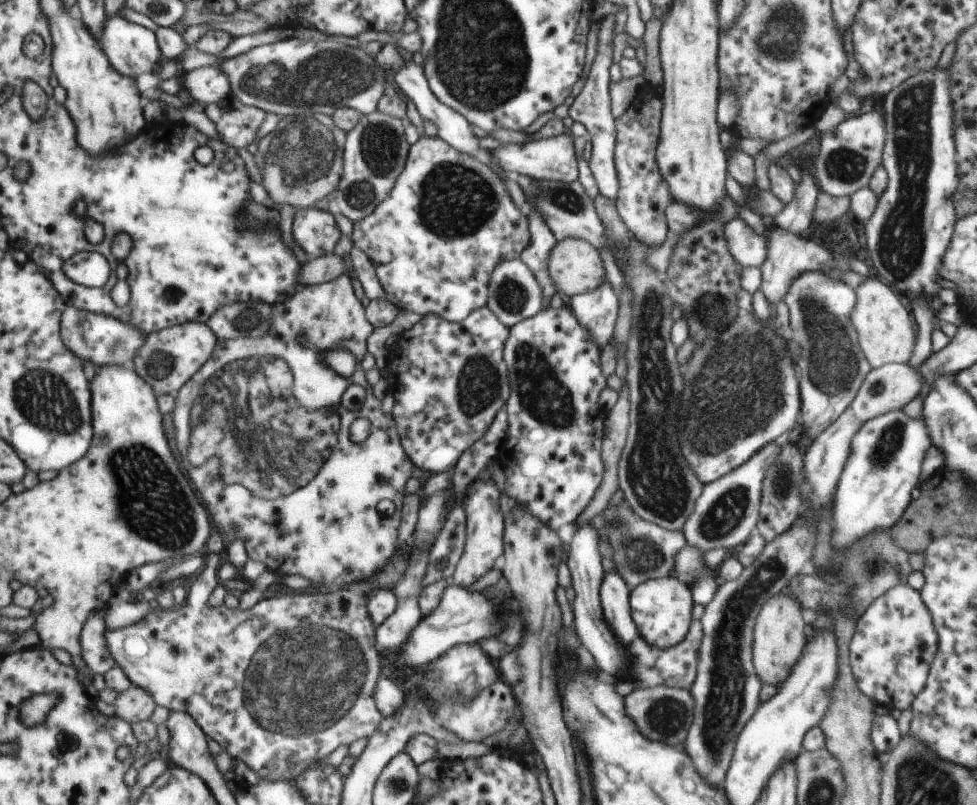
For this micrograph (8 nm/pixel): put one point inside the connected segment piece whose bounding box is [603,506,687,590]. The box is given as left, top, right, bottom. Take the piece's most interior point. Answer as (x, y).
(643, 551)

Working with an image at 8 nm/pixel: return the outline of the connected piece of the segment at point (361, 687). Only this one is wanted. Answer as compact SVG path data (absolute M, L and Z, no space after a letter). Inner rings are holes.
M404 540L405 545L401 548L398 554L394 554L394 560L381 573L376 574L370 580L360 580L353 584L341 587L335 591L322 591L322 594L314 594L314 618L310 618L312 614L312 594L288 594L281 597L263 599L253 609L242 610L241 608L232 609L224 606L216 607L211 605L211 597L214 590L218 588L220 582L220 569L225 560L224 555L218 553L207 553L207 565L198 576L196 582L189 591L189 597L185 605L177 606L175 609L166 610L161 607L157 608L150 616L144 618L142 622L122 628L122 630L110 630L106 632L108 636L108 648L114 654L117 664L120 665L129 675L130 680L134 681L134 685L141 686L149 690L154 698L157 698L159 706L168 708L171 711L186 711L192 714L198 721L198 724L216 740L228 753L236 760L243 760L252 770L256 771L260 778L266 780L281 780L288 779L295 781L300 778L300 774L304 774L314 762L321 762L327 759L331 754L334 754L340 746L351 745L356 740L362 738L369 739L381 726L384 720L384 715L379 710L376 704L376 698L372 698L372 692L376 692L378 674L380 674L380 656L376 650L377 642L374 642L374 626L372 626L372 618L369 614L369 596L373 592L374 587L380 589L395 588L396 583L400 582L406 576L409 570L410 556L412 556L412 540ZM358 644L366 656L368 668L364 666L364 658L362 652L358 648Z

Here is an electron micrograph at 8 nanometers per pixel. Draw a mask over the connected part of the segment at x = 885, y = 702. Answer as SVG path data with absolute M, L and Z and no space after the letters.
M901 584L877 598L874 606L867 608L857 620L858 634L853 634L854 642L849 644L851 670L854 670L853 675L860 689L889 712L892 709L903 711L912 708L916 696L926 686L928 672L939 652L939 639L932 617L932 612L922 602L920 592L908 584Z

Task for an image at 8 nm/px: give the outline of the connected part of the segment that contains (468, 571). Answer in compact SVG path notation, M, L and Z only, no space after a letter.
M476 480L469 486L465 496L466 542L464 552L452 574L454 586L469 588L476 578L484 576L498 556L502 556L502 512L500 512L500 492L492 484L492 480Z

